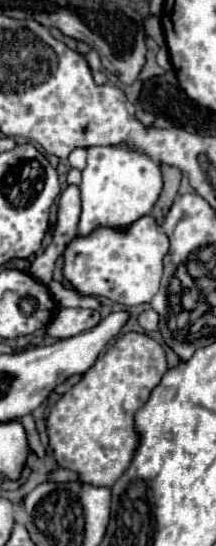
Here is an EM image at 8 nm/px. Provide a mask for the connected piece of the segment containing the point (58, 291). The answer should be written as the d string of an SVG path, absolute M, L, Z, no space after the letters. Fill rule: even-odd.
M50 281L48 283L50 293L54 297L54 301L60 307L88 307L88 309L100 309L100 303L92 297L80 297L80 293L72 287L66 287L60 281Z

